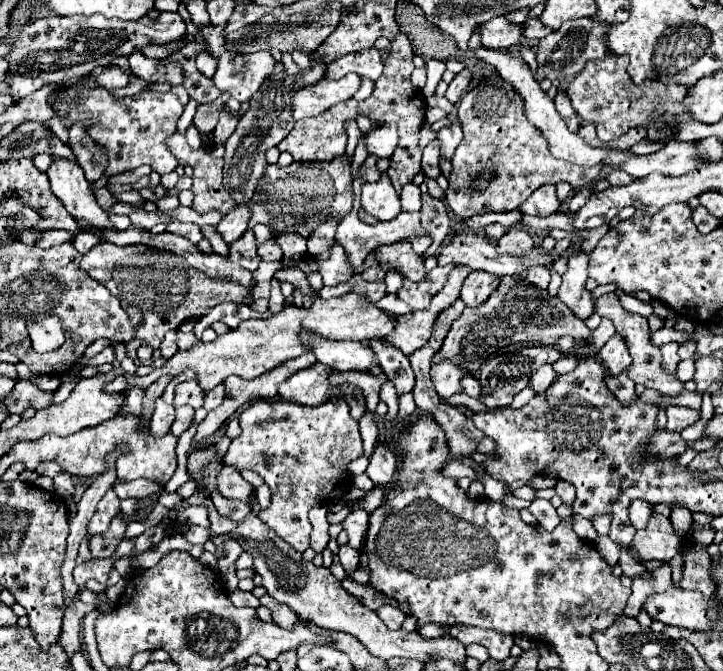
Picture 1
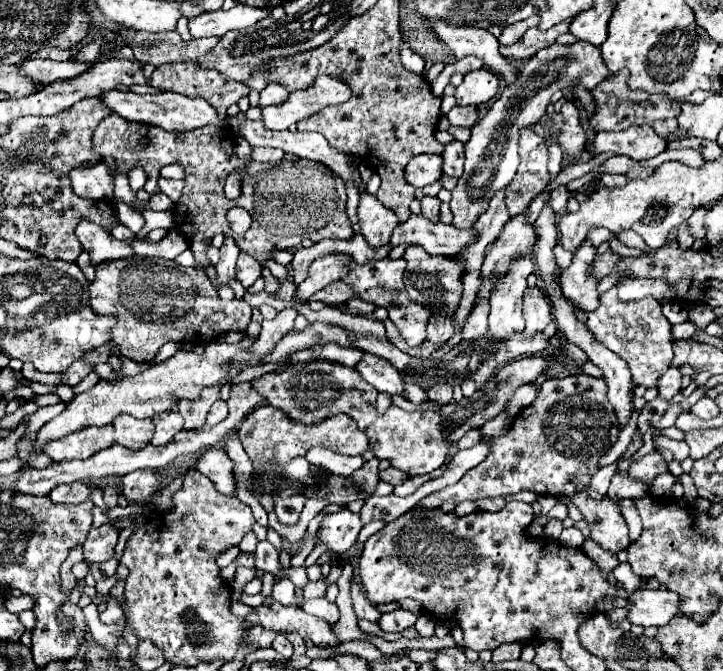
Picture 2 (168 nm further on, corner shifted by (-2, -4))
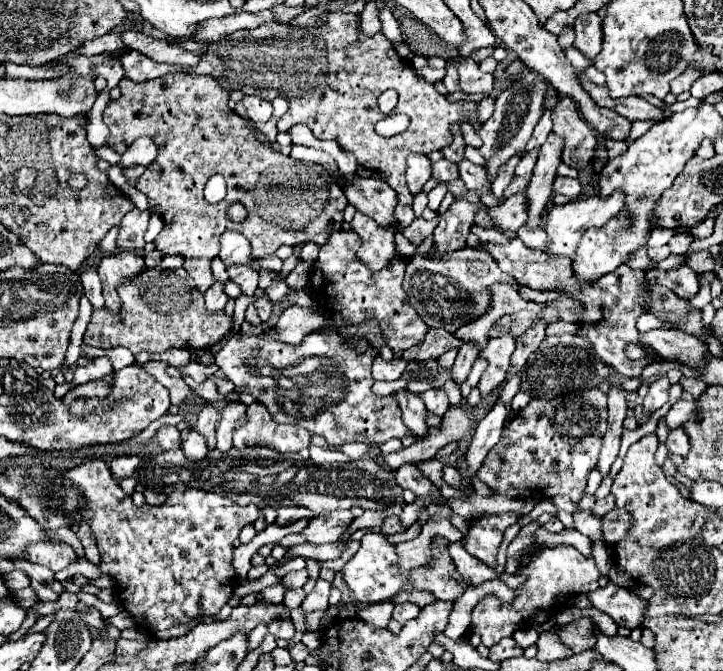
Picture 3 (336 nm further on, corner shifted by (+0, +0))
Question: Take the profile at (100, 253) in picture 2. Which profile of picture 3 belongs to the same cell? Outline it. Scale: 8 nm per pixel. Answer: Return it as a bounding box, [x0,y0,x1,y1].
[98,252,146,314]

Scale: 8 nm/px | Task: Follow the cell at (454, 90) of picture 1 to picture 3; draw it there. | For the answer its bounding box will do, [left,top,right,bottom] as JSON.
[448,56,494,94]

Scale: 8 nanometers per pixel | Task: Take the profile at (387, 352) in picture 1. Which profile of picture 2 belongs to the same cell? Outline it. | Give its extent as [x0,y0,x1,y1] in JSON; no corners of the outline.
[404,382,429,404]

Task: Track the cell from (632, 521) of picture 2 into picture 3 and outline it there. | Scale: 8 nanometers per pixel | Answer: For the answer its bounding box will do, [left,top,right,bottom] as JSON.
[602,508,630,546]

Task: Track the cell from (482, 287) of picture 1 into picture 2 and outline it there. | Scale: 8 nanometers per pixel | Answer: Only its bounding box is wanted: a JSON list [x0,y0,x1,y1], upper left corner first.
[462,298,490,340]

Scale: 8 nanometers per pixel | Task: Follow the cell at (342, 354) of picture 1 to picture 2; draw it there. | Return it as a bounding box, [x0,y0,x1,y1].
[354,352,404,394]

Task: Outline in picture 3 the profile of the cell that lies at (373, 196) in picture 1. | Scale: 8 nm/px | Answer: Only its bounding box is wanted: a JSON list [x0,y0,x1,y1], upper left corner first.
[350,212,396,272]

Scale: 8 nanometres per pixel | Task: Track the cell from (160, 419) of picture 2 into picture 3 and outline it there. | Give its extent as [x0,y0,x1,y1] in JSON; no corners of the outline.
[156,426,180,450]

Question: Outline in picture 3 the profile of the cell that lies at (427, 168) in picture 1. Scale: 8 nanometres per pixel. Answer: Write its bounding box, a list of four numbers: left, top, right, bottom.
[406,154,432,196]

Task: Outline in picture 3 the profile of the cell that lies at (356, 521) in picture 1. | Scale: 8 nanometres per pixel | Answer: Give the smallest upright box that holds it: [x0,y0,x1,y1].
[302,510,352,544]

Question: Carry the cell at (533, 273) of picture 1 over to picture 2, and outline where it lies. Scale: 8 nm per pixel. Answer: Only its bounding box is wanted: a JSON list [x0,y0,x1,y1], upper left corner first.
[524,286,550,336]

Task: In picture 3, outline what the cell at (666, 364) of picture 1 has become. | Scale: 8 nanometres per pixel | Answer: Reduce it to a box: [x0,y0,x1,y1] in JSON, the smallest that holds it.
[642,376,670,416]

